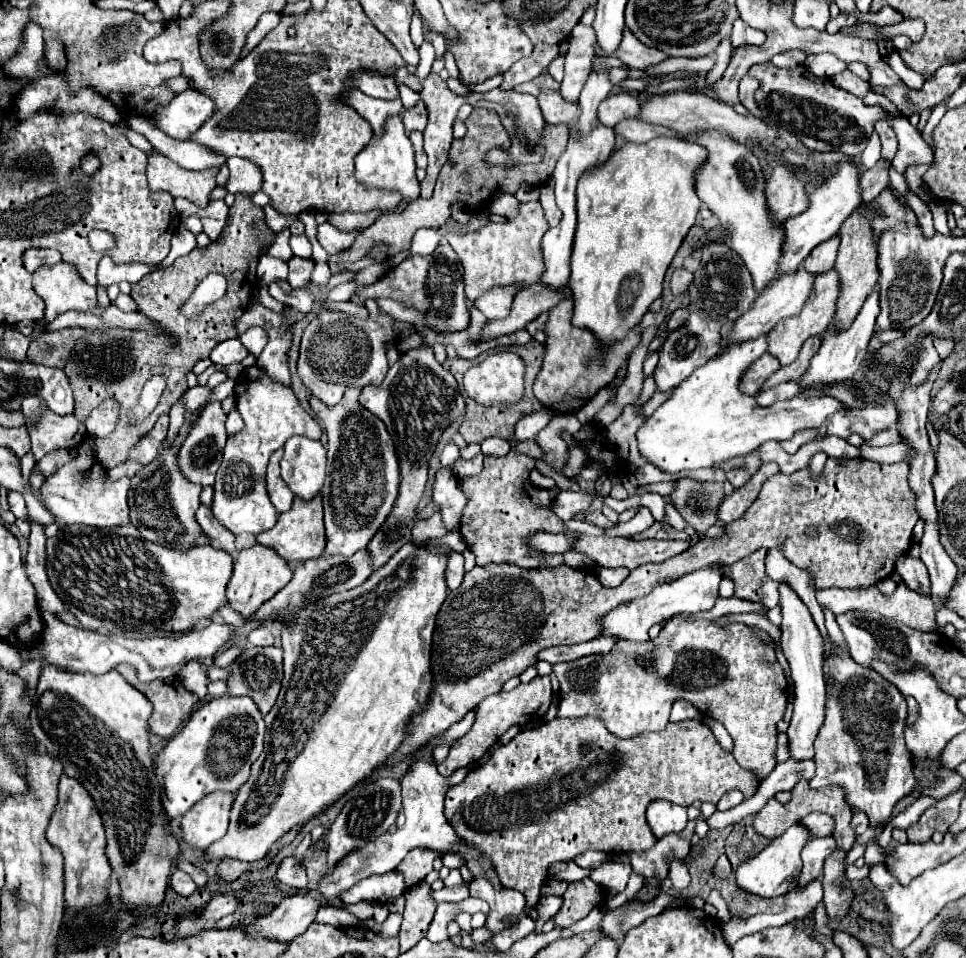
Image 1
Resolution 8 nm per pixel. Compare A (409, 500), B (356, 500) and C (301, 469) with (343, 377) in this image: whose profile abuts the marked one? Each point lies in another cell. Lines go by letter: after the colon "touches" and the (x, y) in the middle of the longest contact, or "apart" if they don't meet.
A: touches (378, 382)
B: touches (340, 398)
C: apart

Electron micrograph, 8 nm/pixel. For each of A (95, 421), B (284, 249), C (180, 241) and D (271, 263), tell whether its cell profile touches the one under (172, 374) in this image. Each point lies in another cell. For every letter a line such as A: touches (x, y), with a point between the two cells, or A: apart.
A: touches (119, 415)
B: touches (273, 243)
C: touches (176, 258)
D: touches (256, 268)

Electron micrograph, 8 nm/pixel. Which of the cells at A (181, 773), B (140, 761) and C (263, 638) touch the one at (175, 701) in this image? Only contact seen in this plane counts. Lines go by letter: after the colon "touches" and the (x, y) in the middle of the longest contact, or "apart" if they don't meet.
A: touches (182, 725)
B: touches (144, 695)
C: apart

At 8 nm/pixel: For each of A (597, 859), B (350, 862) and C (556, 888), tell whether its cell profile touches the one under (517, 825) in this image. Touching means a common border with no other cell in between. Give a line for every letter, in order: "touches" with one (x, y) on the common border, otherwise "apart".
A: touches (592, 850)
B: touches (446, 816)
C: touches (540, 888)

